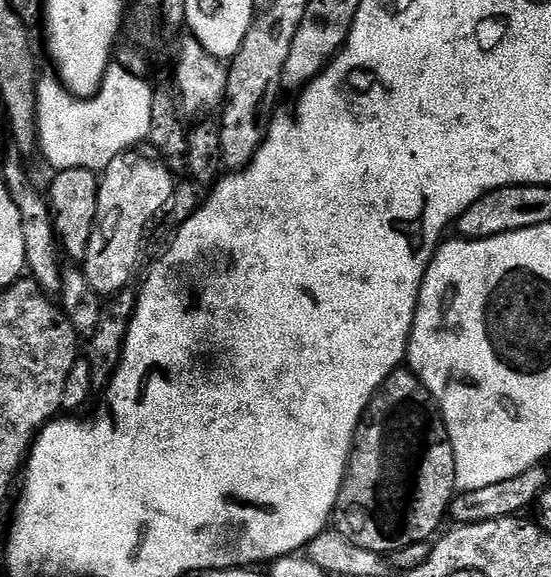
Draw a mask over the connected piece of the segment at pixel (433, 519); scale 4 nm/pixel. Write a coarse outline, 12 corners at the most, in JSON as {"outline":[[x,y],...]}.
{"outline":[[411,370],[356,428],[335,531],[395,554],[445,527],[454,446]]}

